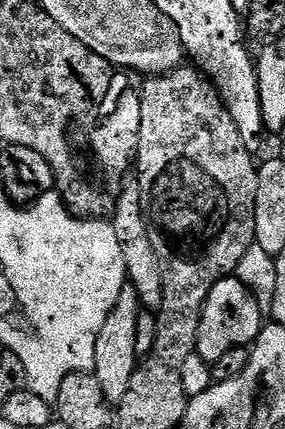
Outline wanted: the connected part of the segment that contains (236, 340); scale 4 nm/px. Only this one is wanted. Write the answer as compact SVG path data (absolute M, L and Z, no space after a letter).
M237 278L218 280L216 286L212 286L206 301L202 303L196 355L207 364L214 364L220 358L224 358L224 354L228 354L228 350L253 345L263 327L264 315L257 306L254 293L250 292Z

